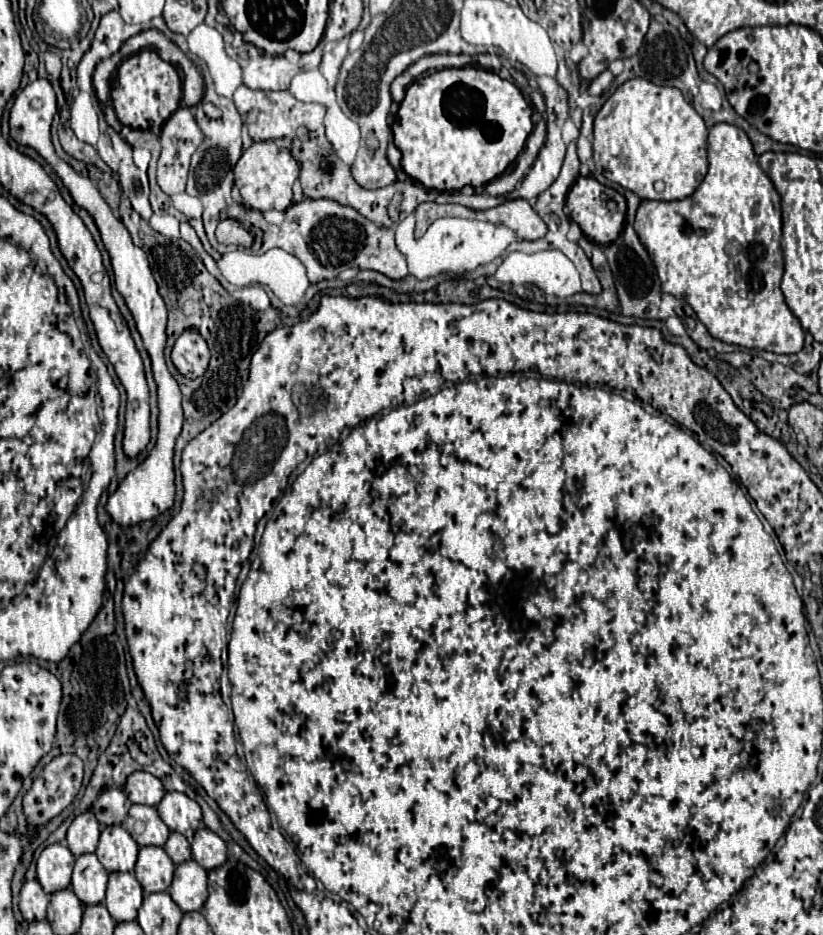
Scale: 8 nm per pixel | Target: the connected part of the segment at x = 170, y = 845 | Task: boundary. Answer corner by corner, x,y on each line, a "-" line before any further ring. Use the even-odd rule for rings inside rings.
172,832
170,834
168,842
164,844
164,850
166,850
166,854
170,856
170,860
174,864
182,864
182,862
188,862
192,858
188,840
182,834
178,834
178,832

